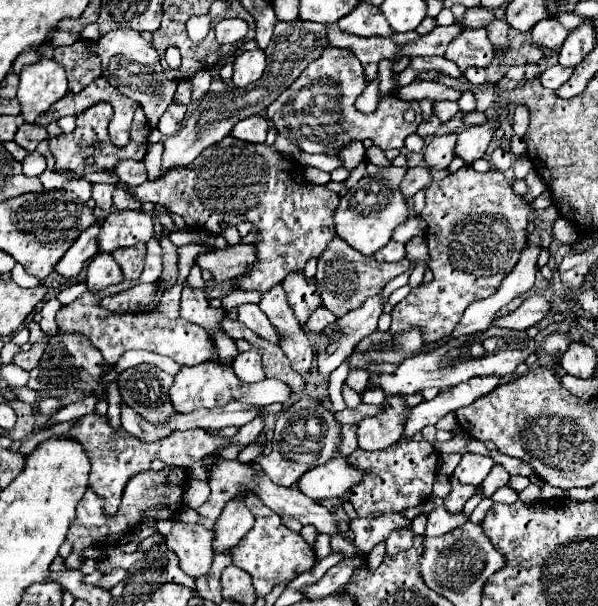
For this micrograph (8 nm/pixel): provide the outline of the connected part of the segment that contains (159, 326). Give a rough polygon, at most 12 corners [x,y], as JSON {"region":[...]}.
{"region":[[128,280],[84,292],[56,314],[114,366],[148,350],[196,366],[214,354],[204,328],[152,312],[108,312]]}

